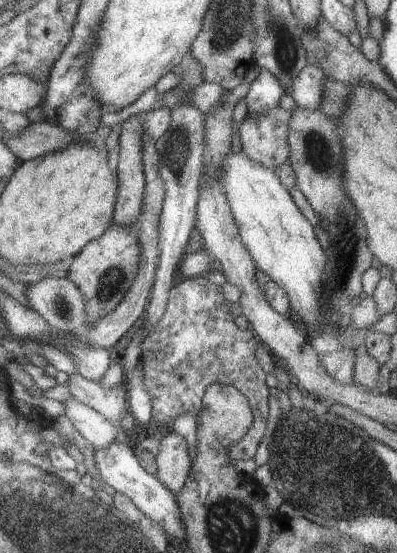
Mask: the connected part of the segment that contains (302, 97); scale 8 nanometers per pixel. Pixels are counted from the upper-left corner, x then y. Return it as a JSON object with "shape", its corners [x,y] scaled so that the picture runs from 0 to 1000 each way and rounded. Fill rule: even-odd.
{"shape":[[[773,114],[733,152],[715,163],[728,170],[748,190],[778,199],[801,197],[801,188],[811,175],[811,152],[829,137],[811,123]]]}

